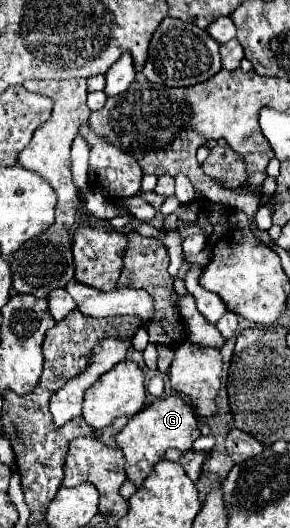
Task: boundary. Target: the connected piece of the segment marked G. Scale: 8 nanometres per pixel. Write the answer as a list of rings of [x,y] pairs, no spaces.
[[[171,394],[167,398],[157,398],[145,410],[141,410],[133,418],[129,418],[127,426],[115,436],[117,446],[123,450],[123,456],[125,456],[127,478],[135,486],[141,486],[143,480],[153,472],[155,464],[159,460],[163,460],[163,454],[169,448],[177,448],[181,452],[187,452],[193,448],[193,442],[197,440],[199,434],[201,434],[199,420],[183,396]]]

